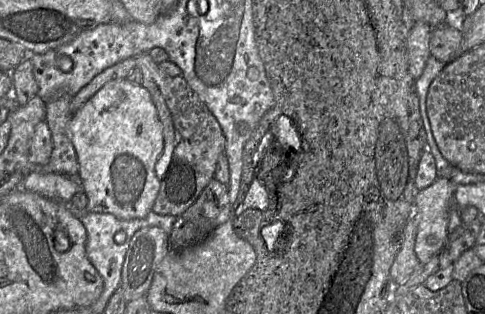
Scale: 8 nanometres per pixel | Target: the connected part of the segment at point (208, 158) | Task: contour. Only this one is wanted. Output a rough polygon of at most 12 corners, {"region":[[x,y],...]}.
{"region":[[135,61],[164,138],[152,210],[179,216],[213,179],[226,139],[182,76]]}

